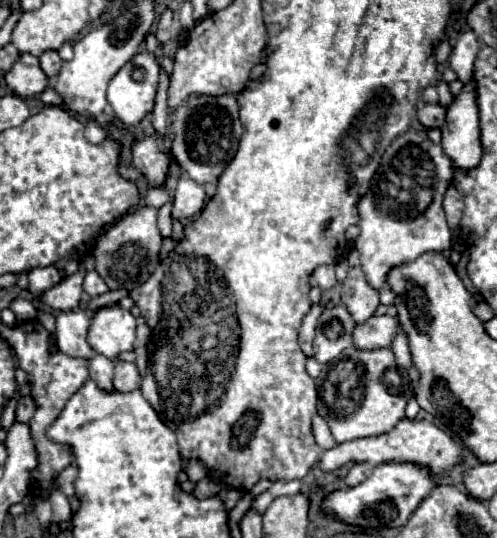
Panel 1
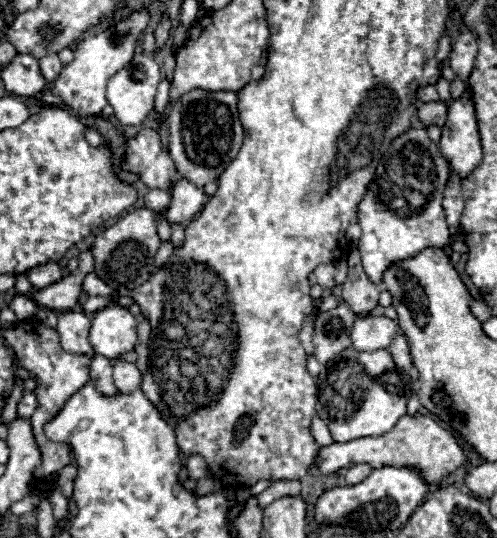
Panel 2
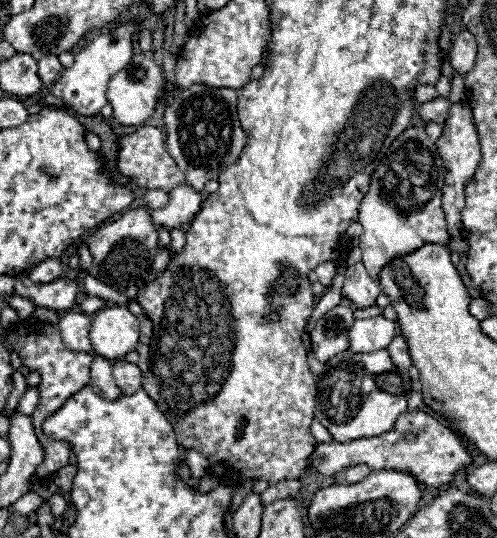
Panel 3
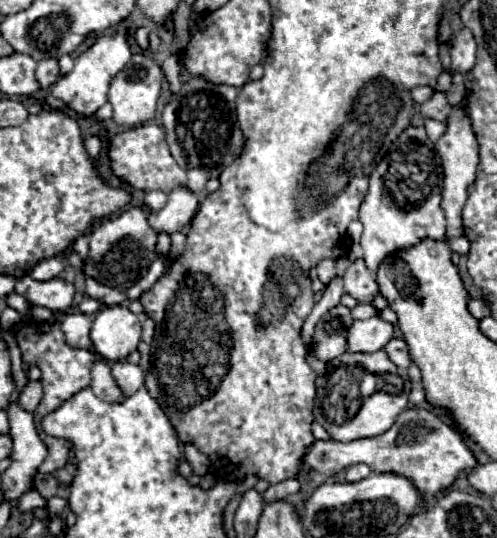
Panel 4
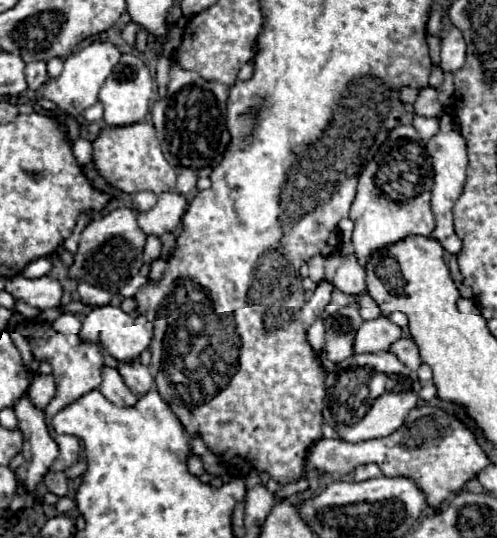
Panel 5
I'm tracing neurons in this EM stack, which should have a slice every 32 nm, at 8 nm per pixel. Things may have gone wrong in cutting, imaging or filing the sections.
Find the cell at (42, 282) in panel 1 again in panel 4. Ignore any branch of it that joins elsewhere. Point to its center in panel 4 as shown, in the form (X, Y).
(49, 270)

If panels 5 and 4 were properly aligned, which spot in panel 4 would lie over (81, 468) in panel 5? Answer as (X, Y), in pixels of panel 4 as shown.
(71, 468)

